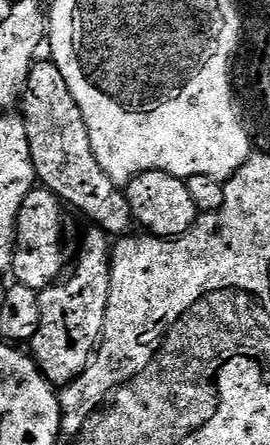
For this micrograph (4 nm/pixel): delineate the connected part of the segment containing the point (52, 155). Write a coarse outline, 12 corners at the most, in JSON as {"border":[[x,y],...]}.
{"border":[[52,59],[23,119],[37,180],[105,233],[134,227]]}

